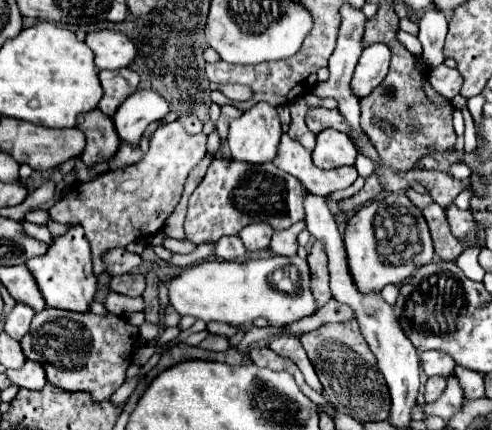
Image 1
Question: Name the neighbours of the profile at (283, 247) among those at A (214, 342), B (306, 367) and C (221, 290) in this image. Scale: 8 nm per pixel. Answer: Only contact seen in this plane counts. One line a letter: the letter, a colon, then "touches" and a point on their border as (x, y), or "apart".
A: apart
B: apart
C: touches (287, 255)

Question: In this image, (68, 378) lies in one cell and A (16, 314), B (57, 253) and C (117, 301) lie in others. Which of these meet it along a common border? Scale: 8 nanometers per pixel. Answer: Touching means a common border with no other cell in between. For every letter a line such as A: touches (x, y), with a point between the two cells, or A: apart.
A: touches (29, 327)
B: touches (66, 309)
C: touches (116, 314)

